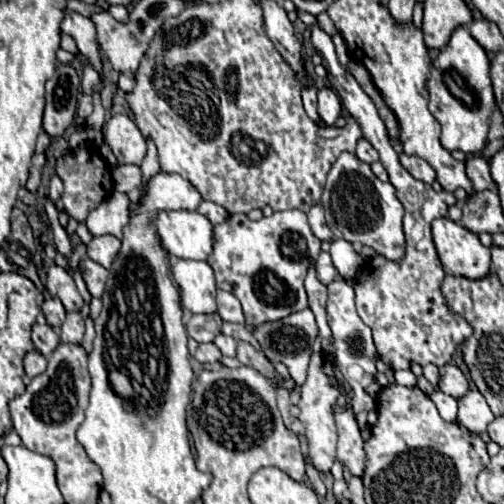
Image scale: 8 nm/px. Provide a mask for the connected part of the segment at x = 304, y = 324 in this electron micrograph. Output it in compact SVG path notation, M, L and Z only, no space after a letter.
M309 308L303 310L303 312L291 314L283 320L277 320L277 322L271 322L271 324L261 324L261 326L253 328L253 336L259 340L261 350L269 360L279 360L289 368L289 374L291 374L291 378L295 380L297 386L301 386L305 382L311 346L317 338L317 322L315 322L315 316Z

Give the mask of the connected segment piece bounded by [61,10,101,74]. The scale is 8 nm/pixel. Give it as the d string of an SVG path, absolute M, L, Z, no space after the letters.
M65 10L65 18L61 22L61 32L75 38L79 52L89 56L95 70L101 74L101 60L99 60L99 52L97 52L97 44L95 44L95 26L93 26L93 22L87 16L79 14L79 12Z

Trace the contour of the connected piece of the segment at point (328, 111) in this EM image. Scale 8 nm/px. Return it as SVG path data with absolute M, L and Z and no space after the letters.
M321 88L319 90L319 104L317 104L317 112L319 118L327 124L333 126L341 114L341 100L337 96L337 92L333 92L331 88Z

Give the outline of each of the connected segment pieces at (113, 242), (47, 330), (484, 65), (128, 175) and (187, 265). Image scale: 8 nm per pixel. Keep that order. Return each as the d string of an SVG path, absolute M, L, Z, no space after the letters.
M97 236L87 244L87 256L101 264L103 268L109 268L113 258L119 252L119 238L115 236Z
M35 324L33 326L33 344L43 356L49 356L57 348L59 336L55 334L55 330L49 324Z
M459 26L453 32L449 44L433 60L427 90L429 110L441 124L441 146L449 152L461 150L465 154L479 154L487 142L495 96L489 76L489 58L465 26Z
M119 164L117 168L113 168L113 184L115 184L115 190L119 192L133 192L141 186L141 168L139 166L133 166L133 164Z
M179 260L173 268L173 278L181 288L181 302L193 314L213 314L215 304L215 278L207 262Z

